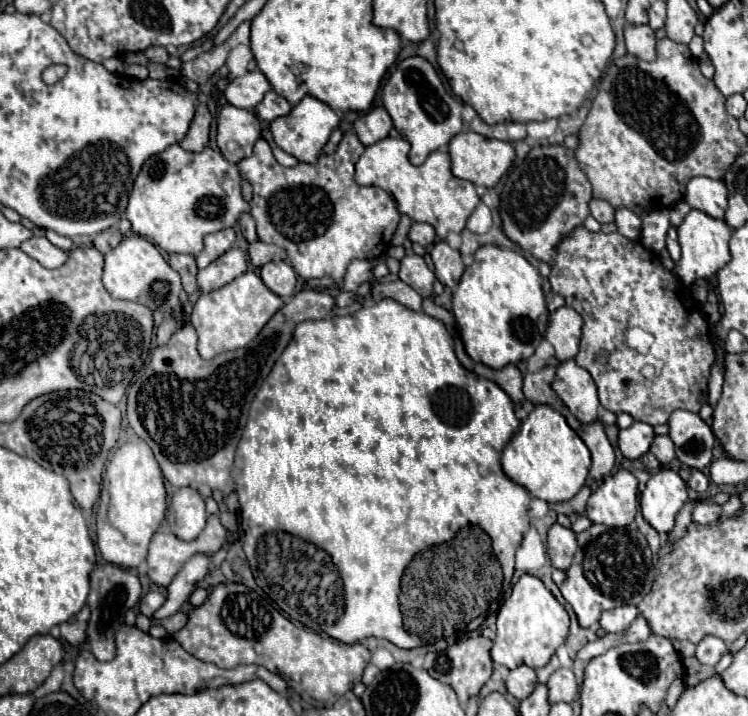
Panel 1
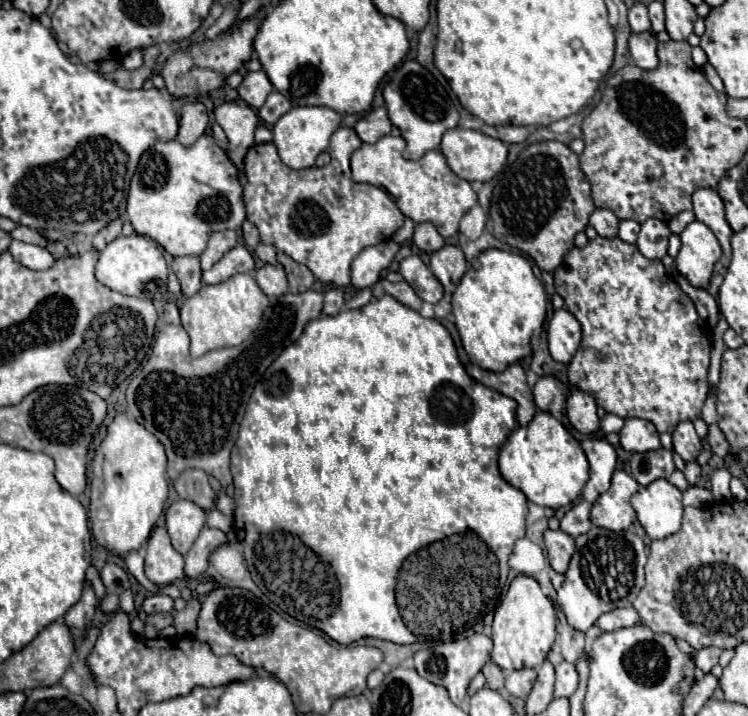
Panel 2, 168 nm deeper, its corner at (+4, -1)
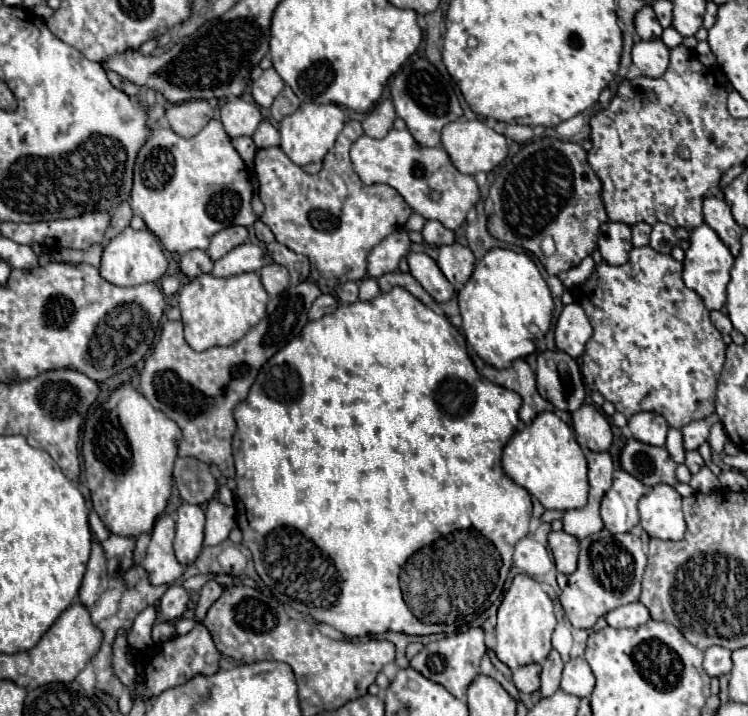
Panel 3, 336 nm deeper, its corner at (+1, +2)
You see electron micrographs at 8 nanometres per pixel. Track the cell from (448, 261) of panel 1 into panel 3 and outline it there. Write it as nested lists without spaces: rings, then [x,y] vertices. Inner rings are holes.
[[[452,243],[452,245],[442,245],[440,253],[438,253],[438,267],[442,269],[442,273],[446,275],[446,279],[460,289],[472,275],[474,271],[474,253],[460,245],[460,243]]]

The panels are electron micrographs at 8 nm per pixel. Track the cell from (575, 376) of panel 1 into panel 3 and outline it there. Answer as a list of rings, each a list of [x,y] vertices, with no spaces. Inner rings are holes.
[[[584,403],[578,411],[572,413],[572,427],[576,439],[582,447],[602,453],[612,445],[612,429],[608,419],[600,413],[598,407]]]

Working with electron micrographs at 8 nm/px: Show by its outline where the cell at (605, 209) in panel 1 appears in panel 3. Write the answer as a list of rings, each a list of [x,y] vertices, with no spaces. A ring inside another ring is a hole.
[[[608,221],[600,227],[598,249],[602,253],[602,259],[608,265],[624,265],[630,257],[632,247],[634,245],[630,241],[630,227],[628,225]]]

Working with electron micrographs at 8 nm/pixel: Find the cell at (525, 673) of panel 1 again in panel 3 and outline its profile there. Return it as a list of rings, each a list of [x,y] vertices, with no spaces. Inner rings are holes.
[[[538,663],[524,665],[518,671],[514,671],[512,681],[522,693],[534,693],[540,689],[540,671],[542,671],[542,667]]]

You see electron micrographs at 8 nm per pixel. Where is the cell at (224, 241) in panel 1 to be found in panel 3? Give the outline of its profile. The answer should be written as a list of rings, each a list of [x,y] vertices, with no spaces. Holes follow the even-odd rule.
[[[228,227],[228,229],[222,229],[220,233],[216,233],[210,241],[210,247],[208,247],[208,255],[212,257],[212,261],[218,261],[220,257],[224,257],[228,251],[232,251],[234,247],[242,245],[244,241],[248,239],[248,229],[246,227]]]

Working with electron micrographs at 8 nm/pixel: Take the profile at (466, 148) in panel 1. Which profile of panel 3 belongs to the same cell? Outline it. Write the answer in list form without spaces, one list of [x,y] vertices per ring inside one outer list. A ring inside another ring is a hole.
[[[460,119],[460,121],[454,121],[454,123],[444,125],[444,129],[442,129],[442,145],[444,145],[446,153],[452,159],[452,165],[460,173],[468,173],[468,175],[476,175],[478,171],[490,173],[508,155],[506,137],[502,137],[500,133],[496,133],[484,121],[478,121],[478,119],[474,119],[474,121]]]

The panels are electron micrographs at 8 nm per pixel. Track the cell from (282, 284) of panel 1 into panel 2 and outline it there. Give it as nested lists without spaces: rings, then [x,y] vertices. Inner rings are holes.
[[[265,264],[255,272],[255,280],[267,296],[283,296],[287,292],[287,274],[281,264]]]

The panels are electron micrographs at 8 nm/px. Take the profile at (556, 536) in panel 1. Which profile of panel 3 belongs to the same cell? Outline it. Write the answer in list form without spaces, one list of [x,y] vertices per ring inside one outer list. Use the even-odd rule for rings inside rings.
[[[552,531],[548,537],[548,545],[552,549],[558,573],[570,575],[576,569],[578,563],[578,551],[580,551],[580,541],[564,531]]]

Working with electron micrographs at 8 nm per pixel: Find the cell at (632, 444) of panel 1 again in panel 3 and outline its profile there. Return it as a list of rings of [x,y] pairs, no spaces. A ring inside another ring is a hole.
[[[640,411],[628,419],[628,427],[632,435],[648,445],[664,445],[666,443],[666,433],[668,433],[668,423],[662,415],[658,413],[648,413]]]

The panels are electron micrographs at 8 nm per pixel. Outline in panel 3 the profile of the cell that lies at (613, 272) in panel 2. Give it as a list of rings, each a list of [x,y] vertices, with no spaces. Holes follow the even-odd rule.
[[[636,247],[630,251],[628,263],[620,267],[604,261],[596,265],[592,277],[584,285],[572,289],[572,295],[594,329],[582,355],[584,383],[614,403],[616,411],[626,417],[640,411],[654,411],[676,429],[714,413],[716,383],[724,367],[726,345],[720,331],[712,325],[710,311],[704,307],[702,299],[684,285],[680,261],[650,247]]]

